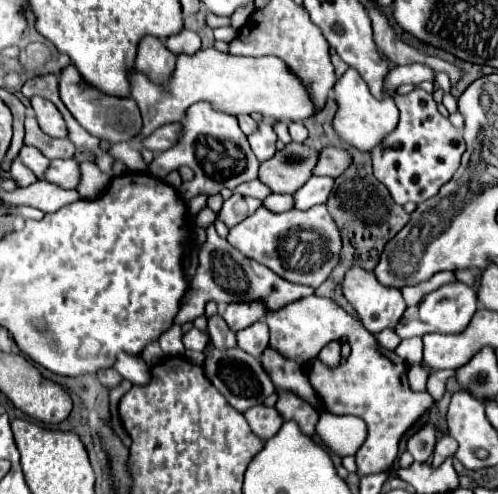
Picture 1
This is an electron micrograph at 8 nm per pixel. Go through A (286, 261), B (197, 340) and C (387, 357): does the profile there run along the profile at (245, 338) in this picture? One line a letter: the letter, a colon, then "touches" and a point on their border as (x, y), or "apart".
A: apart
B: apart
C: touches (268, 338)

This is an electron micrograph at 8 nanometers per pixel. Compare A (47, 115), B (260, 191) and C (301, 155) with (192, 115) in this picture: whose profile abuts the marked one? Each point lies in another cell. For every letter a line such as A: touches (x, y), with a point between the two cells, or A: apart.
A: apart
B: touches (244, 182)
C: touches (257, 170)

